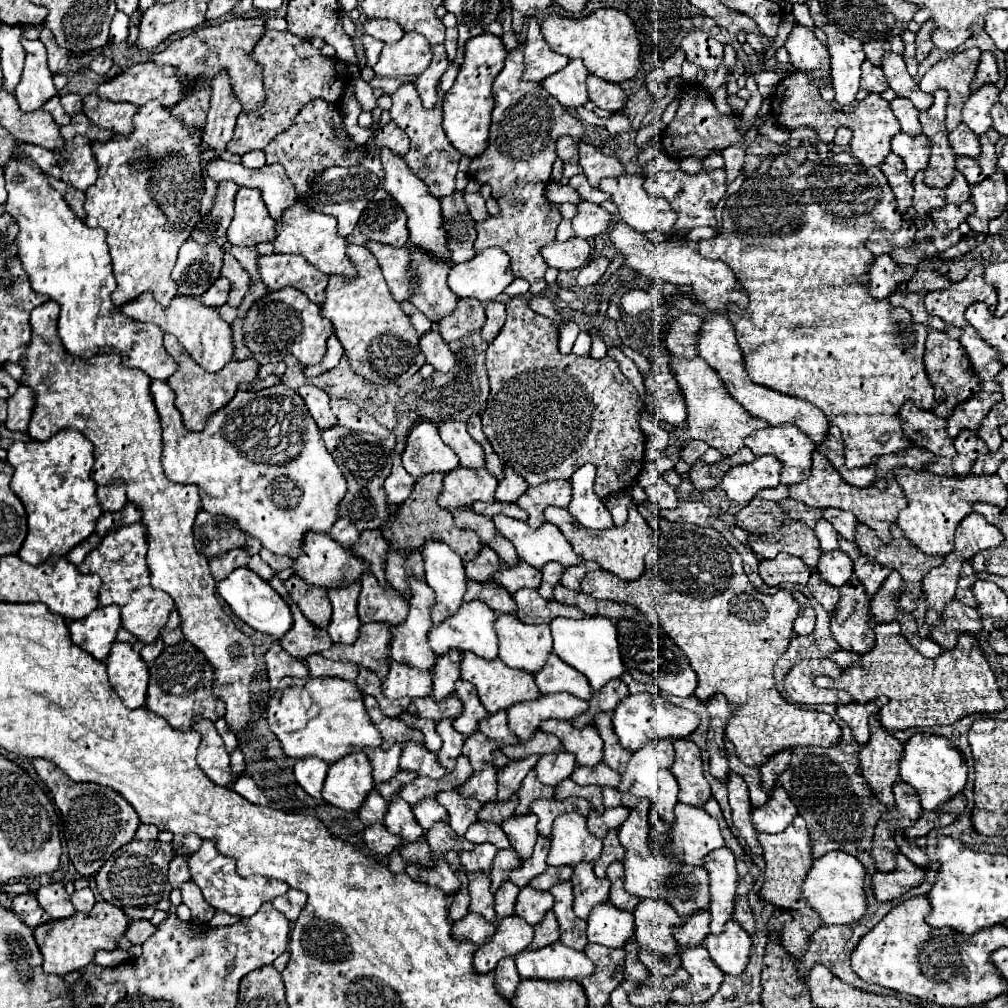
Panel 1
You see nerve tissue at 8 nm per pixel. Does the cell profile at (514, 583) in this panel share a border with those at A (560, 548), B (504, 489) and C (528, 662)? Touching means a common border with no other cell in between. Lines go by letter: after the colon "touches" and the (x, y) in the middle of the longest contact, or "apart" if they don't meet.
A: touches (529, 564)
B: apart
C: apart

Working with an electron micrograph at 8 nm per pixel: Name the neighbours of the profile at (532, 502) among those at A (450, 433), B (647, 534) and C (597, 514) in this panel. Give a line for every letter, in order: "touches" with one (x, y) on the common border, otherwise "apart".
A: apart
B: touches (552, 506)
C: touches (571, 495)

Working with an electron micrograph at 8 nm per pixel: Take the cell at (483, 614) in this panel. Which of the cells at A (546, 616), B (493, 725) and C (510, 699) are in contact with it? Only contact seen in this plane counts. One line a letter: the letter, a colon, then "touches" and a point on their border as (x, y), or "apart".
A: apart
B: apart
C: touches (478, 656)

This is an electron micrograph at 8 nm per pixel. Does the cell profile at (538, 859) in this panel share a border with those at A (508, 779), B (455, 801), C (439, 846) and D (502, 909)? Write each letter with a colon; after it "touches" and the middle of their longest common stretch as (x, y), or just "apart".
A: apart
B: apart
C: apart
D: touches (514, 883)

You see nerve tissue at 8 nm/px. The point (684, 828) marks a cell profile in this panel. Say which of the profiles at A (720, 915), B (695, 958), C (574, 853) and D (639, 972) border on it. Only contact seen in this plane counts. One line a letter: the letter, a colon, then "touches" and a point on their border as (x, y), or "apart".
A: touches (710, 853)
B: apart
C: apart
D: apart

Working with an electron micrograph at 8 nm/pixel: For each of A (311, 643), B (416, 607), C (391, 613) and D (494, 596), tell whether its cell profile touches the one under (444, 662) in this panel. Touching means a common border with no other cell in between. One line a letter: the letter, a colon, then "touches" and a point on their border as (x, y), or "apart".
A: apart
B: touches (434, 665)
C: apart
D: apart

